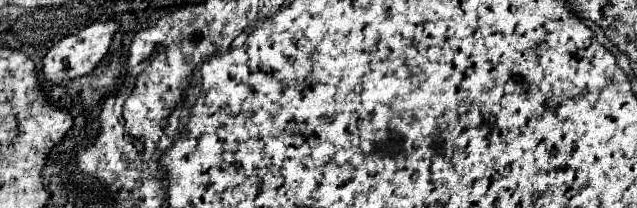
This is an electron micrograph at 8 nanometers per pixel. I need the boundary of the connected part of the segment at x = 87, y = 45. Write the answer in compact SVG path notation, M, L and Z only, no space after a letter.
M94 22L90 24L88 28L82 30L82 34L72 34L72 36L66 36L62 38L60 42L56 42L48 54L44 56L42 60L42 72L46 76L48 82L52 82L54 86L62 84L62 82L70 82L78 76L84 76L88 74L90 70L94 70L94 66L102 60L102 56L108 52L108 46L110 46L110 40L112 40L112 34L118 30L118 24L116 22Z

